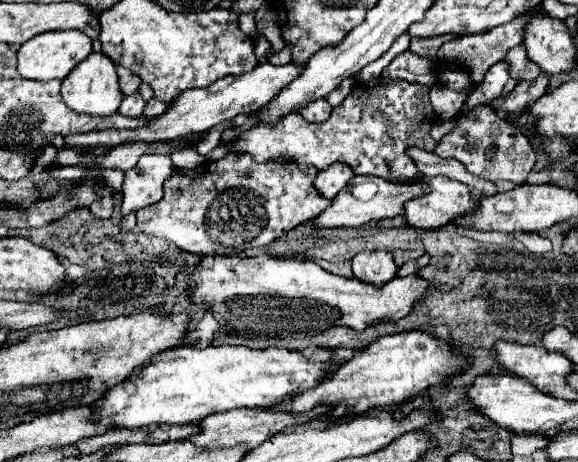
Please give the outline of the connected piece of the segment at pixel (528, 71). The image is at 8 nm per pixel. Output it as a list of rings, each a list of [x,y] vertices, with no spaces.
[[[520,44],[516,48],[512,48],[506,56],[506,62],[510,62],[510,74],[516,78],[516,80],[534,80],[542,74],[542,70],[532,64],[532,60],[528,60],[526,56],[526,48]]]

